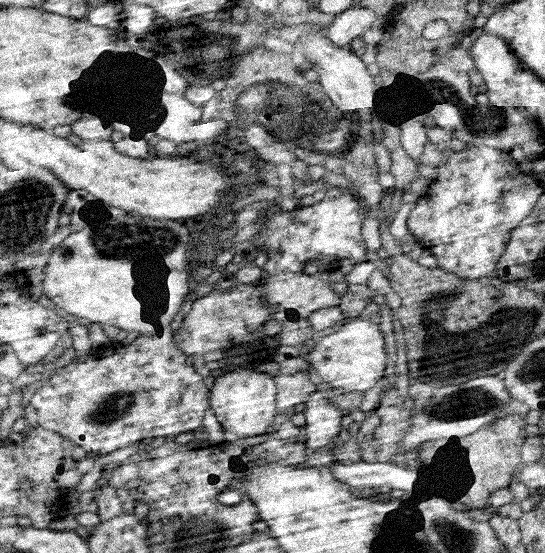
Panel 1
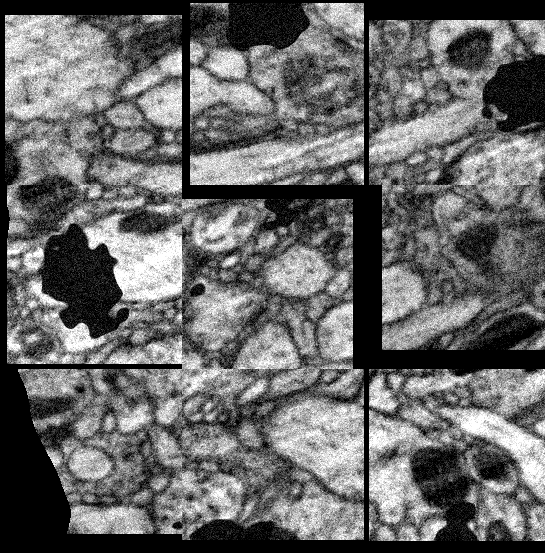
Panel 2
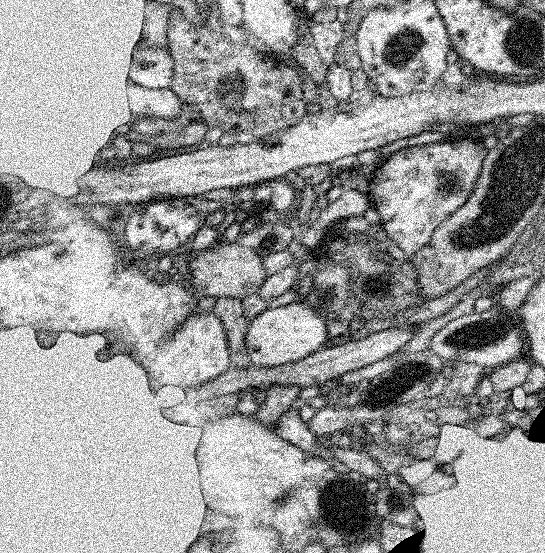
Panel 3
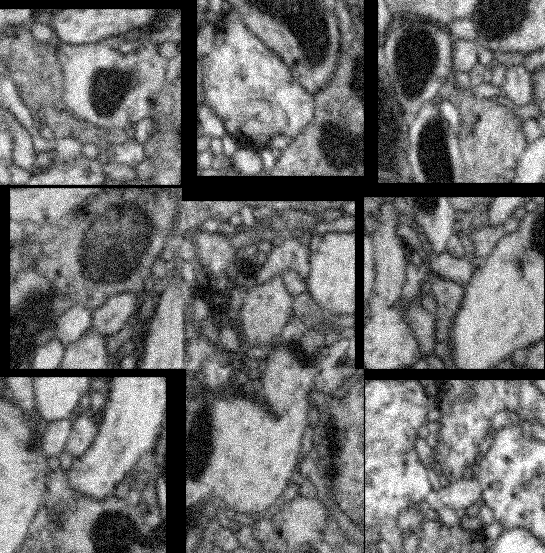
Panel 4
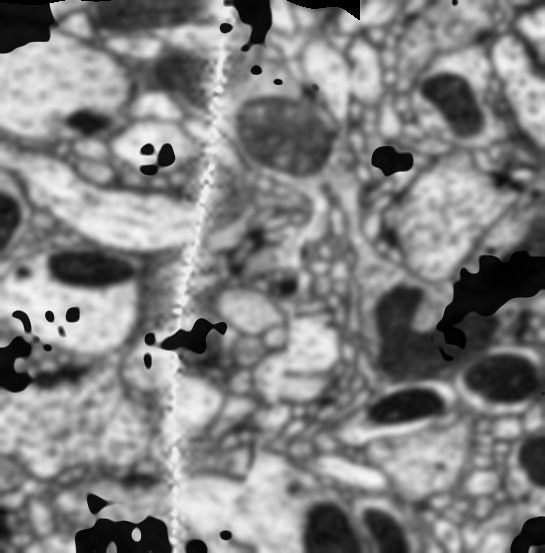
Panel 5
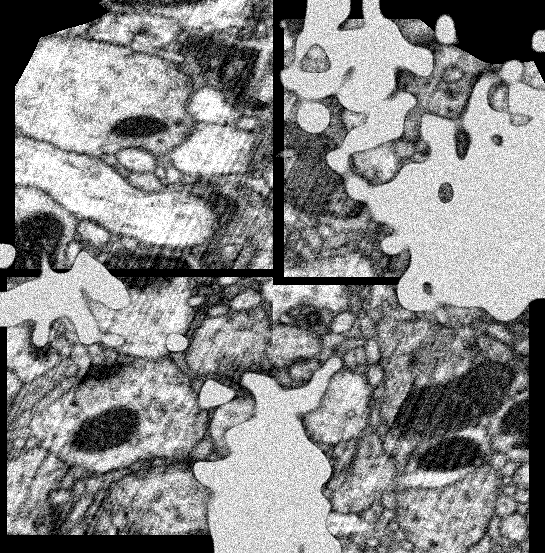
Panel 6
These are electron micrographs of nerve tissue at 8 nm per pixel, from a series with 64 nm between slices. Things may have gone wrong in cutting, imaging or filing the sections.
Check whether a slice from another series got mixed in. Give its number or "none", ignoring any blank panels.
none

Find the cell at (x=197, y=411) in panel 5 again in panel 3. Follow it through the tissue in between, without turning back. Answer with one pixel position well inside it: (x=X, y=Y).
(x=198, y=352)

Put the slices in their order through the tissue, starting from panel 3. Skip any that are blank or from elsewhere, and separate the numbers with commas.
3, 2, 4, 5, 1, 6

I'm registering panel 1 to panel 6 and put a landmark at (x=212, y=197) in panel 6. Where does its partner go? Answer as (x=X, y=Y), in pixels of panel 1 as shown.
(x=202, y=165)

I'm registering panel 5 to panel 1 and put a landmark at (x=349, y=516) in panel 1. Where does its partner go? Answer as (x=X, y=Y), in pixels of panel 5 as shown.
(x=292, y=505)

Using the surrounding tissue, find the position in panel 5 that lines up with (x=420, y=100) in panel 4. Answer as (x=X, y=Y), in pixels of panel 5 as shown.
(x=456, y=387)

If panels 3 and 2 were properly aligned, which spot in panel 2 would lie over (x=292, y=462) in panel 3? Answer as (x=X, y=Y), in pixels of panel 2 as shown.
(x=381, y=431)

